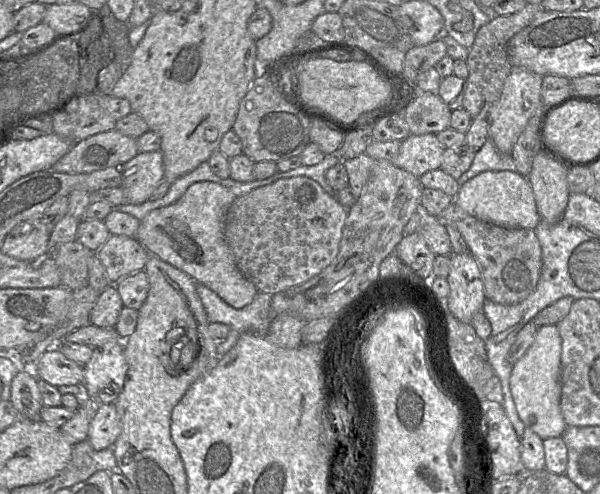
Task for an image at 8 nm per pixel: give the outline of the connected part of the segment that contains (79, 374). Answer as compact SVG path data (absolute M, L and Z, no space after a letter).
M58 347L46 351L32 370L39 380L55 387L83 385L84 366L65 357Z

